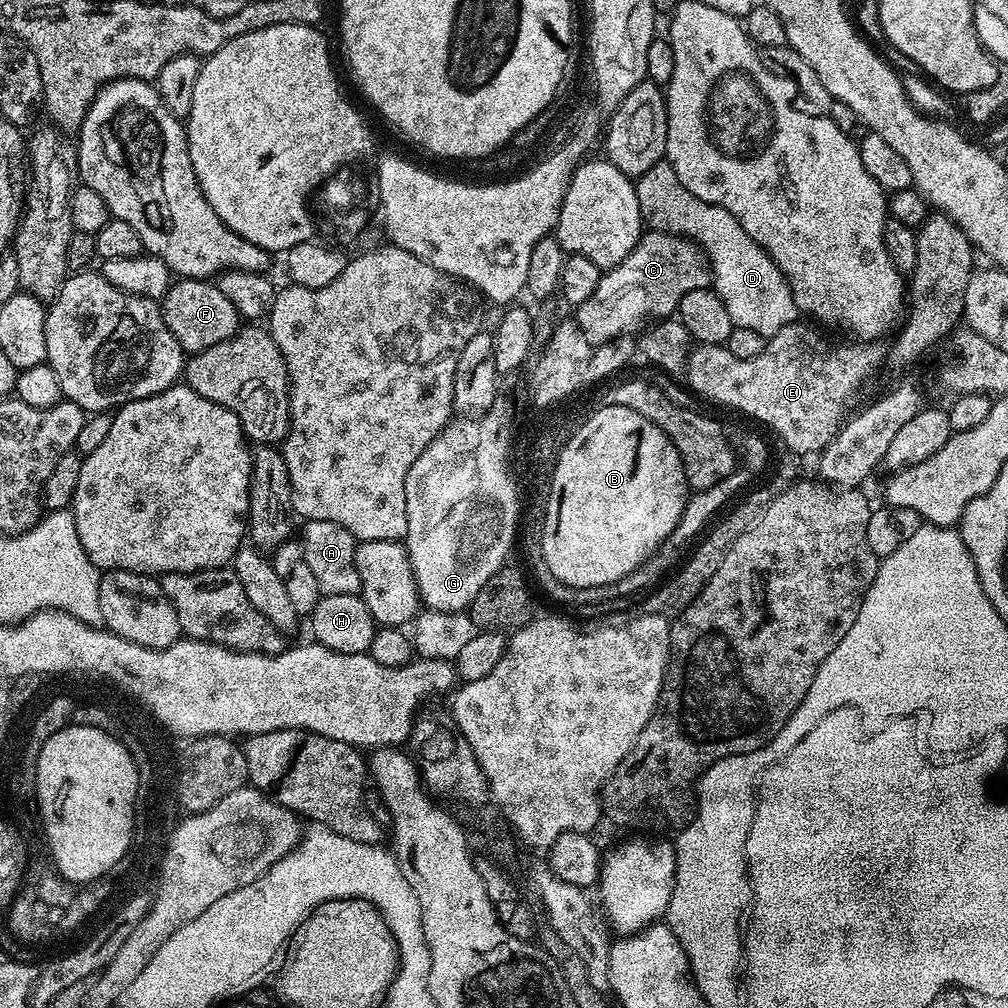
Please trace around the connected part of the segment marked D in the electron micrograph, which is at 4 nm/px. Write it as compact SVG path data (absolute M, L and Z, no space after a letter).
M655 164L635 181L640 207L640 219L651 231L668 232L671 236L683 236L691 240L704 253L712 270L714 291L726 306L733 325L755 330L765 338L778 334L782 326L795 324L798 309L788 279L766 254L754 238L746 232L721 204L702 202L694 198L674 174L671 164Z

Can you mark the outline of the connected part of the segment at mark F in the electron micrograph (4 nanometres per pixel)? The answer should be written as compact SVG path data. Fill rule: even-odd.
M177 279L164 295L162 311L170 334L174 334L188 354L206 350L218 342L226 342L242 327L238 310L234 310L234 305L223 296L222 290L208 280Z

